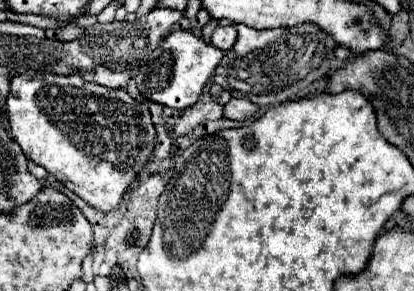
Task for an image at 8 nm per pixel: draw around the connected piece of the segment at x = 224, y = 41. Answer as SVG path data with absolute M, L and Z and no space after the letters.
M218 26L212 34L212 44L216 44L216 48L220 50L230 50L234 46L236 40L236 26Z

